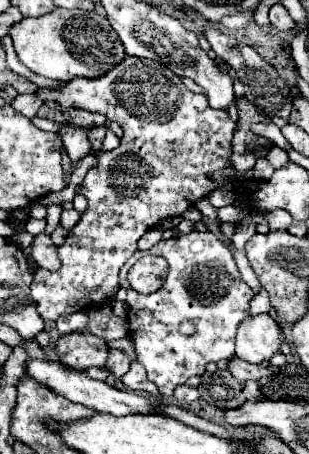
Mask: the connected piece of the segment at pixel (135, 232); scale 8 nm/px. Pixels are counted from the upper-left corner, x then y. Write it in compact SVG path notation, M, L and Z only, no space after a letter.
M125 56L119 64L115 64L107 74L99 76L99 78L73 78L73 80L67 80L67 82L61 82L61 88L39 88L37 96L43 100L43 104L47 104L49 108L53 110L65 110L65 108L77 108L90 112L96 112L103 114L108 121L117 121L117 123L123 128L123 138L121 138L121 144L119 148L115 150L101 150L97 154L97 166L89 168L89 172L85 174L85 180L83 184L79 186L79 194L83 194L87 198L87 210L81 212L81 218L79 222L69 230L65 242L61 246L57 246L57 252L59 252L59 260L61 260L61 268L59 272L49 272L45 268L37 268L35 274L33 274L33 282L31 282L31 298L37 302L37 308L39 308L39 314L43 316L45 322L55 322L59 316L65 316L65 314L75 314L75 312L81 312L81 310L91 310L89 306L99 306L99 304L105 304L107 300L115 298L117 290L119 290L119 270L121 266L131 258L131 254L137 250L137 242L139 238L155 228L161 220L167 220L167 218L173 218L173 216L181 216L189 206L195 206L201 198L205 198L209 192L213 192L215 188L219 188L219 182L211 178L213 172L219 172L219 170L235 170L233 164L231 164L231 140L233 140L233 130L235 130L235 122L227 116L227 112L219 112L219 110L213 110L209 108L207 104L207 98L203 94L195 94L191 92L177 74L173 74L169 70L167 64L163 62L155 62L151 58L133 58L133 56Z

